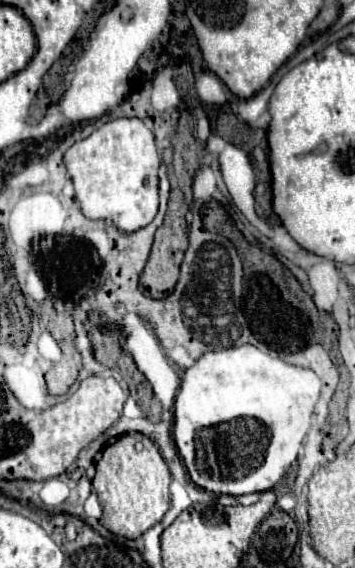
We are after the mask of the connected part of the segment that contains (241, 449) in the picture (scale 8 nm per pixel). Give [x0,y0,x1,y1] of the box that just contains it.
[174,344,320,496]

